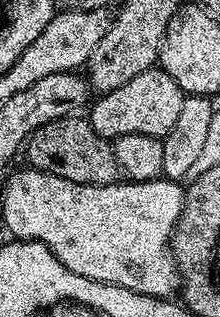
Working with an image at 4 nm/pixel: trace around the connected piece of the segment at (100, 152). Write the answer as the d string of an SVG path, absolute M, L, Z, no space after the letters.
M78 114L60 118L36 129L25 143L24 156L27 156L31 169L83 186L105 186L119 182L122 178L109 139L98 136L87 117Z

